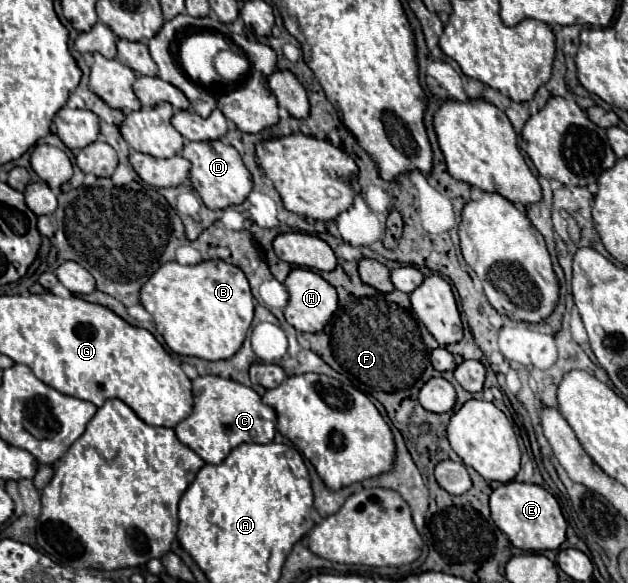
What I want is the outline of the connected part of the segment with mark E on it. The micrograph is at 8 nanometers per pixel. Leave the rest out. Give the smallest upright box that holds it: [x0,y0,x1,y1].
[489,482,565,552]

